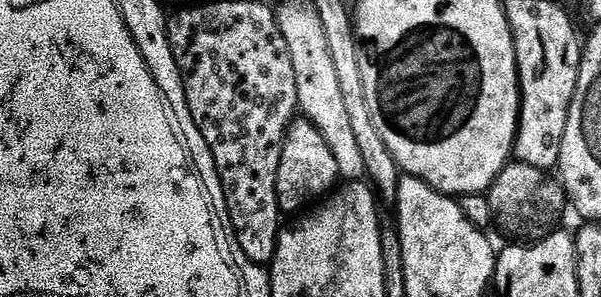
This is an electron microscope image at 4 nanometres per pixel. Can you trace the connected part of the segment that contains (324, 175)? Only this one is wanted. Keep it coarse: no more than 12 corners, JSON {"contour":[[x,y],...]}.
{"contour":[[294,119],[276,175],[281,213],[303,213],[342,176],[326,138]]}

